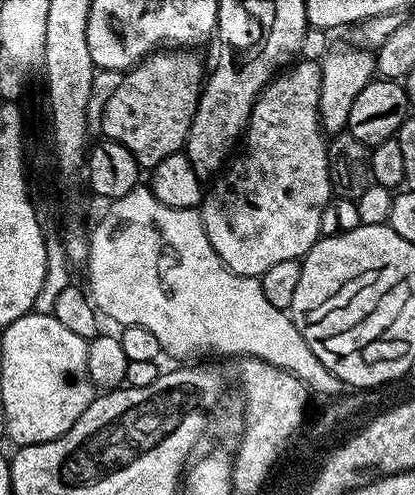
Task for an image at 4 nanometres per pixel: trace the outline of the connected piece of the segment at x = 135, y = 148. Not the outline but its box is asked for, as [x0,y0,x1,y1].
[102,48,205,168]

